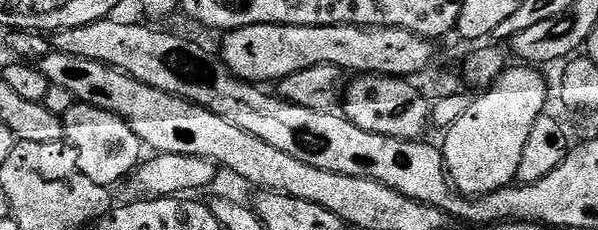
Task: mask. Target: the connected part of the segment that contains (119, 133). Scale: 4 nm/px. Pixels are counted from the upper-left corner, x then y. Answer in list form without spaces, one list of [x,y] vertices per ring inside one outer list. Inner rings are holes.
[[[73,103],[70,111],[63,116],[65,139],[76,152],[78,168],[96,184],[111,187],[124,176],[128,177],[140,164],[144,145],[133,132],[128,122],[84,103]]]

